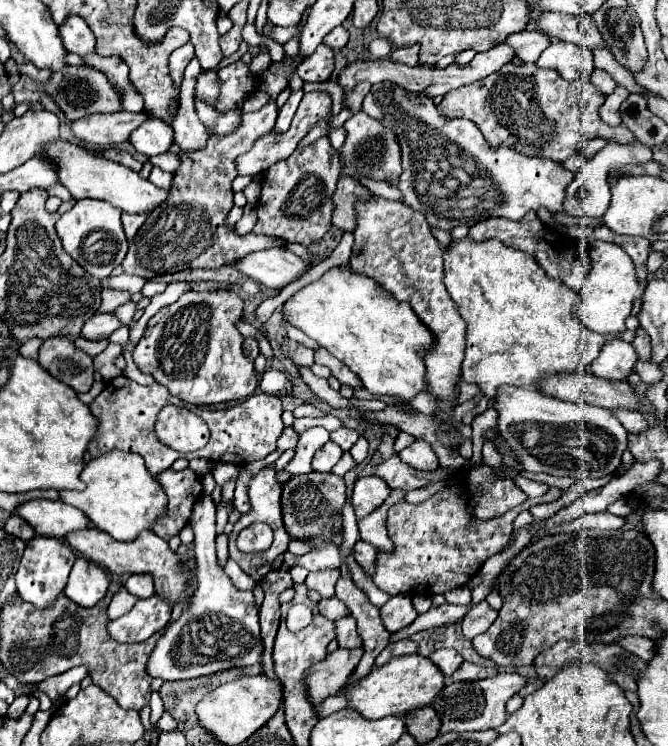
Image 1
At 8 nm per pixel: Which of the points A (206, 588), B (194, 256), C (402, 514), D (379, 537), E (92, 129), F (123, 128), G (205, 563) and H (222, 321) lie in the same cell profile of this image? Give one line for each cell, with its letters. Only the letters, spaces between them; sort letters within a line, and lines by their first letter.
A G
B
C
D
E F
H

